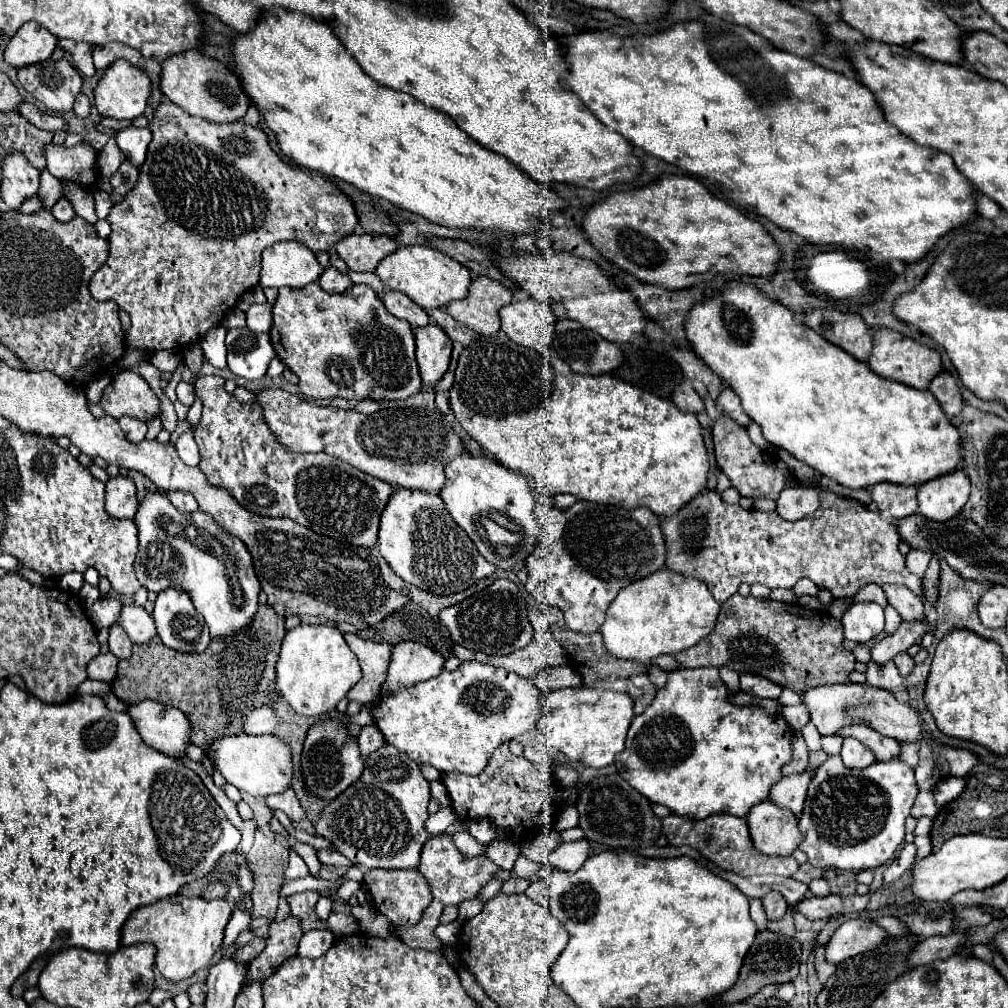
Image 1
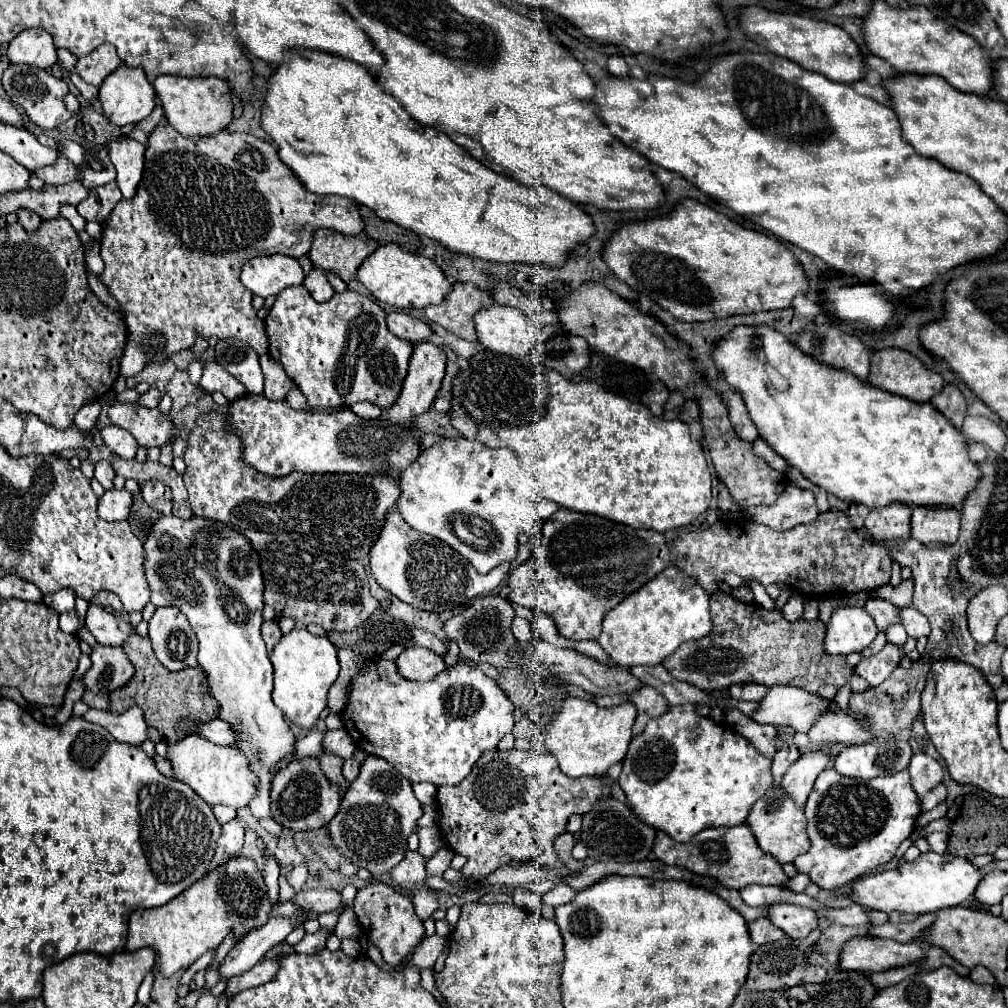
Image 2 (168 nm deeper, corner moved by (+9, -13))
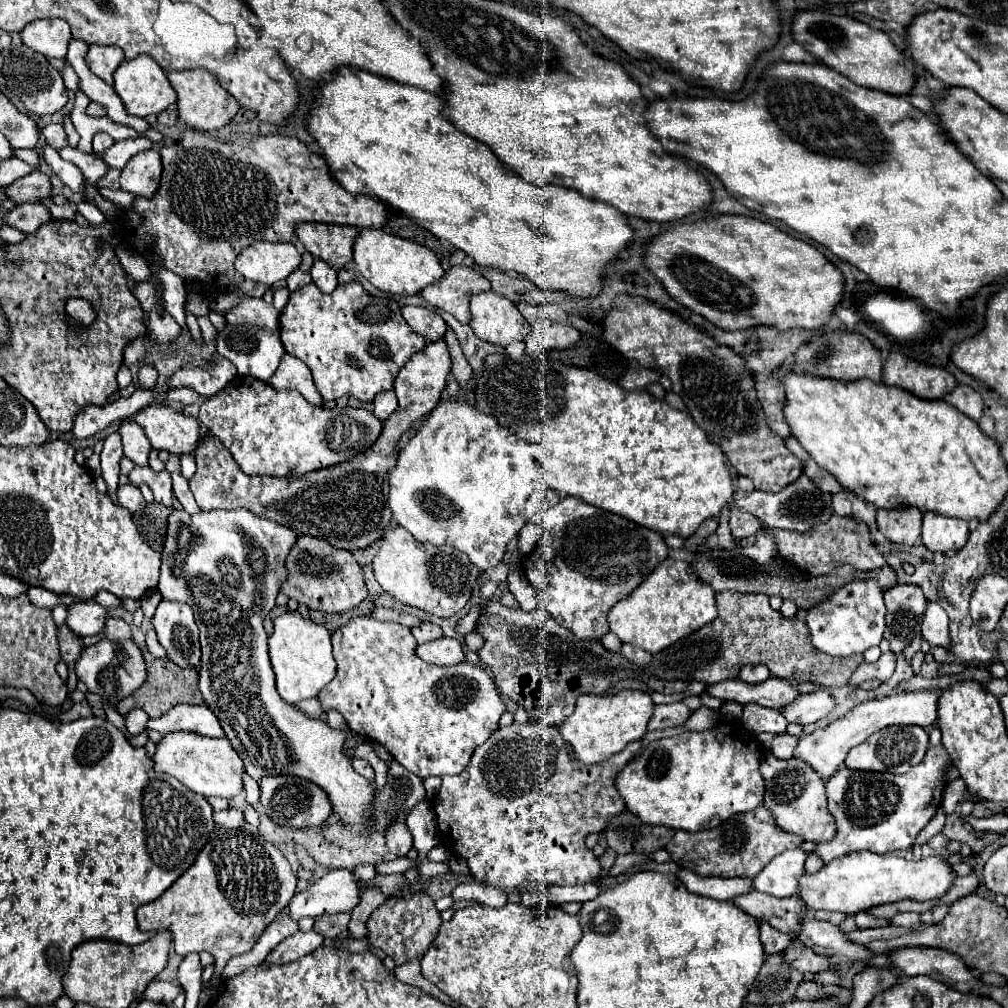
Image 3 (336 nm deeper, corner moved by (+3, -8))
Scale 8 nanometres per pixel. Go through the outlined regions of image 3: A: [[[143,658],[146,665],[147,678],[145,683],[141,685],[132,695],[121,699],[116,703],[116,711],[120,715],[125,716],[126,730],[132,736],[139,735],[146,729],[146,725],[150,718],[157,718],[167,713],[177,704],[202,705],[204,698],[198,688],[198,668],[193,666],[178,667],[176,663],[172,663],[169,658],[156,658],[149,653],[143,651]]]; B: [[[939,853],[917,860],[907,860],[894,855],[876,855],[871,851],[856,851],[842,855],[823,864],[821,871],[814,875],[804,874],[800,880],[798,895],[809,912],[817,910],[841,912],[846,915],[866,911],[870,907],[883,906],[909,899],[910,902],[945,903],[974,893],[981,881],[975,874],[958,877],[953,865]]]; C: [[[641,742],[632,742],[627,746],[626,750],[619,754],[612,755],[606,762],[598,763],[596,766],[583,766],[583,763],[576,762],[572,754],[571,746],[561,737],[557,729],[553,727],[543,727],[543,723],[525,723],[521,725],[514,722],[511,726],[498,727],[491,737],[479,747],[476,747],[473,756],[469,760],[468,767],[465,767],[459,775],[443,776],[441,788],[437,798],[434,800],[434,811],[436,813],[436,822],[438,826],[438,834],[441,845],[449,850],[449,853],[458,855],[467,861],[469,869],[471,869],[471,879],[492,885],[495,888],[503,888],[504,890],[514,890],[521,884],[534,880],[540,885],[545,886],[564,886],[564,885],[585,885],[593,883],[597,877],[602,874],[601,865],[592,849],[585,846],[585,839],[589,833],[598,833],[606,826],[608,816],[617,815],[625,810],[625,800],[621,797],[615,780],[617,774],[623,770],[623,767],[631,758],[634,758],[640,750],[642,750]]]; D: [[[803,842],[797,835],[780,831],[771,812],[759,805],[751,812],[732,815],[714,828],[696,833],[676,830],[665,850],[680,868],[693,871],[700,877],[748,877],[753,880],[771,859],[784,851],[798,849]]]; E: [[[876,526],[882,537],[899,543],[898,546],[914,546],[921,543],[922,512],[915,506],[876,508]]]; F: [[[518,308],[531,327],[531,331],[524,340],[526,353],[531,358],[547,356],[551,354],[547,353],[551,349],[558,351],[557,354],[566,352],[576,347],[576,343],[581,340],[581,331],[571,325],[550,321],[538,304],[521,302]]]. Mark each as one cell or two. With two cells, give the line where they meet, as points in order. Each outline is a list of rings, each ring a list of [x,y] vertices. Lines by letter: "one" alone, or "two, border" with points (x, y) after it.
A: two, border (123, 715), (132, 707), (139, 706), (149, 718)
B: two, border (958, 877), (946, 893), (934, 902)
C: one
D: one
E: one
F: one

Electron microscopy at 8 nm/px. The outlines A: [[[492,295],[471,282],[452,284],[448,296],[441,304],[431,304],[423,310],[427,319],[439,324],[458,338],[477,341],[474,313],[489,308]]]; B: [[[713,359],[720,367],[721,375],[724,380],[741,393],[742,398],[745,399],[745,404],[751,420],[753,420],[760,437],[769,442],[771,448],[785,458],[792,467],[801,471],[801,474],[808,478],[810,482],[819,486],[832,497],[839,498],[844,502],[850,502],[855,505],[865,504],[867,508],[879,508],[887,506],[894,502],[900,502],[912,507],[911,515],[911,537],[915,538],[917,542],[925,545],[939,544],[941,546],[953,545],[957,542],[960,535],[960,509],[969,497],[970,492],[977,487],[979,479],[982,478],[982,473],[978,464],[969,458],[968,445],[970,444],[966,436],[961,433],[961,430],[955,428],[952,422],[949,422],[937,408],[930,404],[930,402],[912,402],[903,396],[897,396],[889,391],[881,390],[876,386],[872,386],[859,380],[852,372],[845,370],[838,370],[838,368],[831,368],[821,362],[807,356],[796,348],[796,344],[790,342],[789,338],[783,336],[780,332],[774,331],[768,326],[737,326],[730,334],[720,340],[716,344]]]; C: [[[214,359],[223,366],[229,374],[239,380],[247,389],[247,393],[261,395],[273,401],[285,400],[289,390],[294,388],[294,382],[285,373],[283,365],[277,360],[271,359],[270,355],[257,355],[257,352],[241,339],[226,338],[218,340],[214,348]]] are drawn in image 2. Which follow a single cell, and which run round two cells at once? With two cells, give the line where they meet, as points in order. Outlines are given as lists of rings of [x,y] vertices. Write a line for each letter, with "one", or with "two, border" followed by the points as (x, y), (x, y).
A: one
B: two, border (912, 507), (915, 505), (940, 506), (950, 507), (958, 511)
C: two, border (259, 357), (258, 361), (263, 375), (263, 393)

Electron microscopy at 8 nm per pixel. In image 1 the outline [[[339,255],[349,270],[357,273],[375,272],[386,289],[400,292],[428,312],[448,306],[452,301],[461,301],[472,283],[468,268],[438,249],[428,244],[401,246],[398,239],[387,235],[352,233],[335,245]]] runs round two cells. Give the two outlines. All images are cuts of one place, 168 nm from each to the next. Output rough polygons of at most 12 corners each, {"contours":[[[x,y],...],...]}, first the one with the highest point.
{"contours":[[[352,233],[335,245],[349,270],[375,272],[398,239]],[[428,244],[399,246],[375,275],[428,312],[461,301],[470,270]]]}

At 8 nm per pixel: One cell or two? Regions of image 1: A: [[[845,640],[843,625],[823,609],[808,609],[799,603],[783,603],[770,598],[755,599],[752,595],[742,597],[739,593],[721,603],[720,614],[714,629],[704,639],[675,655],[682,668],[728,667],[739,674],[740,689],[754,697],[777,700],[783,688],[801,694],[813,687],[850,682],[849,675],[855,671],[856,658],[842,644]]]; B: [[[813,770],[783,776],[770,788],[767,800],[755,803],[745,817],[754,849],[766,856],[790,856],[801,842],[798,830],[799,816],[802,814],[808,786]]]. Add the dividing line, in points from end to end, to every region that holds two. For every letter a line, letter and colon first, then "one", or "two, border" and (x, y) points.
A: two, border (739, 674), (743, 672), (759, 674), (783, 687)
B: two, border (767, 800), (787, 808), (798, 816)

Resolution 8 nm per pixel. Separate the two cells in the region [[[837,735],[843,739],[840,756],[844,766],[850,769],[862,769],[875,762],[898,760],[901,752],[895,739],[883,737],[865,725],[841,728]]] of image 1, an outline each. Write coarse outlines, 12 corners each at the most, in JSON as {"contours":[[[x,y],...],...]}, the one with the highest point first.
{"contours":[[[865,725],[841,728],[854,738],[873,752],[875,762],[898,760],[900,745]],[[858,739],[842,741],[845,767],[862,769],[875,763],[873,752]]]}

